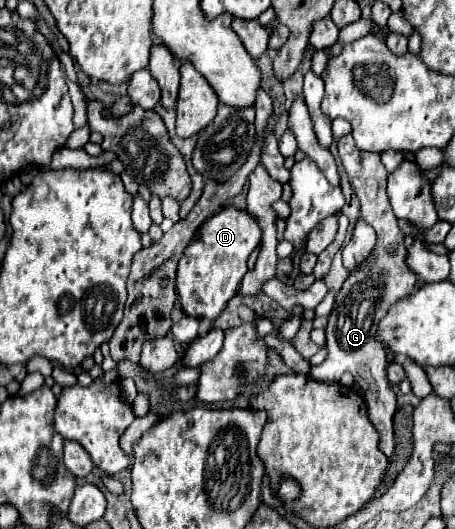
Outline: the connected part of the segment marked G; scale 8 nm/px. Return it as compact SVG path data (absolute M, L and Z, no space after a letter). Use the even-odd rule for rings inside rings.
M345 136L337 142L339 160L349 176L351 188L361 202L361 220L365 220L377 234L377 244L373 248L371 260L357 270L357 274L349 274L343 288L339 290L333 312L329 316L329 324L325 330L327 340L327 358L323 364L309 370L309 376L317 382L339 382L343 372L351 372L355 382L363 388L363 398L369 410L369 420L377 428L381 442L379 448L387 458L393 454L393 414L395 414L395 392L387 380L387 348L381 340L377 340L377 328L381 318L389 312L389 308L409 298L415 290L417 276L407 266L407 248L401 238L401 230L397 230L397 218L391 212L387 202L387 170L377 154L363 154L355 148L353 138Z

